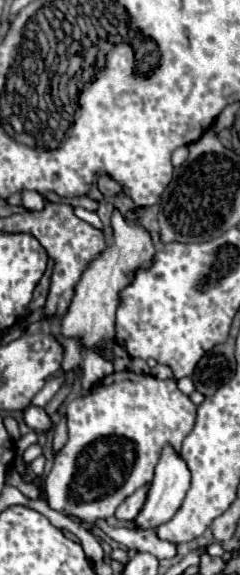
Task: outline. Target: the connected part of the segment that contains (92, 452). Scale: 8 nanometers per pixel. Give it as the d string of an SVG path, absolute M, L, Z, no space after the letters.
M115 371L103 377L93 389L65 407L67 443L57 451L51 473L47 475L47 503L63 515L77 515L87 523L113 517L115 509L135 489L151 483L153 469L159 461L163 445L171 443L179 451L183 437L195 427L197 405L179 391L175 379L157 379L153 375L137 375L133 371Z

